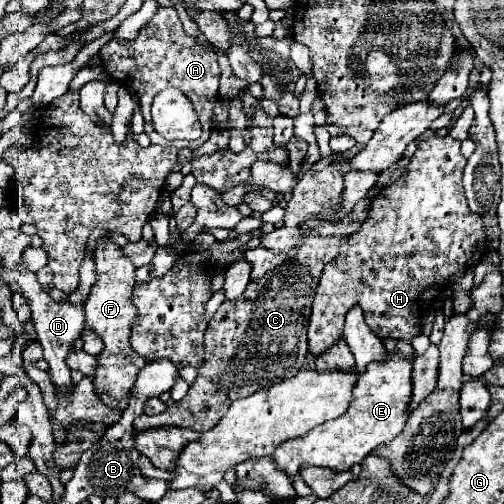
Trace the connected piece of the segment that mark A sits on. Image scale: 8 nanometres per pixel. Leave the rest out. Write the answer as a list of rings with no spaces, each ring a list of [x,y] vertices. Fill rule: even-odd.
[[[158,7],[156,15],[154,15],[154,17],[152,17],[152,19],[150,19],[150,21],[142,27],[140,33],[138,33],[138,37],[136,37],[132,43],[110,43],[110,45],[108,45],[108,51],[106,51],[106,45],[104,45],[104,47],[100,49],[100,57],[102,57],[102,61],[104,61],[104,69],[106,69],[106,73],[108,73],[114,81],[118,81],[118,83],[122,83],[122,85],[130,85],[130,89],[138,95],[142,115],[144,121],[146,121],[146,125],[144,125],[144,133],[146,133],[146,135],[148,135],[151,139],[152,144],[163,147],[171,144],[172,146],[176,146],[178,149],[197,149],[200,145],[202,145],[202,143],[206,143],[206,141],[208,141],[208,137],[210,137],[210,111],[212,111],[210,101],[216,101],[216,99],[218,99],[220,67],[218,67],[216,53],[214,53],[214,49],[212,49],[212,47],[204,47],[204,45],[200,45],[200,43],[198,43],[192,35],[186,35],[186,33],[184,33],[184,29],[182,29],[182,21],[178,19],[176,9],[172,9],[172,7]],[[170,83],[172,83],[172,87],[182,89],[182,91],[190,97],[190,101],[194,103],[194,109],[196,109],[196,113],[198,113],[198,119],[200,119],[200,123],[202,123],[202,131],[204,131],[200,139],[191,141],[168,141],[164,138],[159,138],[157,133],[154,131],[151,117],[152,99],[154,99],[154,95],[156,95],[156,93],[160,93],[162,89],[166,89]]]

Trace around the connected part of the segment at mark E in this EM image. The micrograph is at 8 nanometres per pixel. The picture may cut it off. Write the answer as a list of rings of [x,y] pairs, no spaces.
[[[388,353],[384,361],[370,363],[366,373],[360,375],[354,387],[354,399],[348,411],[334,419],[326,421],[320,427],[312,429],[306,437],[298,437],[282,443],[272,459],[288,475],[296,475],[298,467],[304,463],[328,467],[332,471],[348,471],[354,463],[360,463],[370,451],[392,441],[408,421],[408,401],[412,401],[412,363],[416,355],[406,359],[402,355]]]

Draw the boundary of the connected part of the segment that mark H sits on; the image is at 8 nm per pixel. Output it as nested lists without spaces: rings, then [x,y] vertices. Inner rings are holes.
[[[432,135],[428,137],[426,141],[422,141],[414,153],[414,157],[410,159],[410,165],[406,169],[406,173],[396,179],[394,183],[390,183],[388,187],[382,189],[380,197],[374,197],[372,203],[370,203],[370,211],[368,211],[368,219],[362,223],[360,231],[356,231],[354,235],[350,235],[344,245],[340,245],[340,253],[338,257],[332,261],[332,265],[328,265],[328,269],[324,269],[322,277],[320,277],[320,285],[316,289],[316,297],[314,297],[314,305],[312,305],[312,317],[310,317],[310,327],[308,327],[308,343],[310,343],[310,359],[316,359],[320,357],[330,345],[334,345],[340,335],[342,335],[342,329],[344,329],[344,315],[354,307],[354,305],[360,305],[362,311],[364,311],[364,319],[366,319],[366,325],[376,333],[380,335],[380,339],[384,337],[394,337],[394,339],[404,339],[404,341],[412,341],[412,337],[416,337],[420,333],[420,319],[422,319],[422,313],[424,309],[430,307],[432,299],[440,293],[440,279],[446,279],[450,273],[456,273],[456,271],[466,271],[466,269],[472,269],[472,265],[480,263],[482,259],[482,253],[486,249],[486,235],[484,235],[484,223],[482,223],[482,217],[480,215],[472,215],[470,209],[468,209],[468,203],[466,203],[466,197],[464,197],[464,187],[462,187],[462,171],[464,171],[464,165],[466,165],[466,159],[462,157],[460,153],[460,141],[458,139],[452,139],[448,135],[440,137],[440,135]]]

